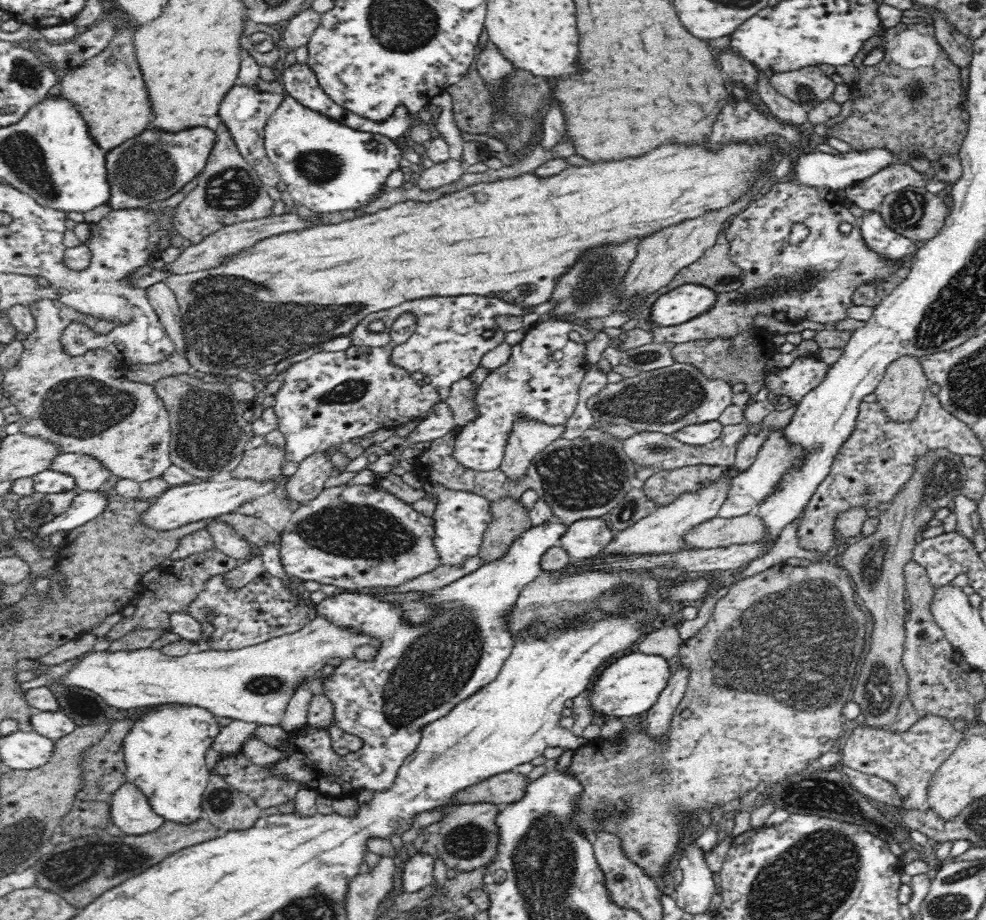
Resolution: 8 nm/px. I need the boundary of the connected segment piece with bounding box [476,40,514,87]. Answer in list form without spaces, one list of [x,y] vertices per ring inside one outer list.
[[[491,40],[484,44],[482,52],[476,56],[476,66],[491,87],[500,85],[506,74],[511,76],[514,67],[504,59],[500,49]]]

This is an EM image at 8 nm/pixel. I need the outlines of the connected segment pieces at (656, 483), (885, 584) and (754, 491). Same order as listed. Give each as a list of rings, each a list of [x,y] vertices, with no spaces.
[[[707,464],[664,469],[641,483],[641,490],[657,509],[670,504],[680,495],[698,494],[704,487],[714,486],[724,478],[724,472],[726,468]]]
[[[934,448],[924,454],[920,454],[914,460],[914,472],[908,478],[908,482],[900,486],[900,490],[894,494],[894,498],[888,502],[888,510],[880,512],[879,524],[876,532],[872,535],[853,540],[845,548],[843,555],[839,559],[851,580],[853,581],[857,600],[861,607],[868,612],[873,627],[870,637],[870,647],[863,657],[863,663],[858,670],[858,681],[854,688],[852,699],[858,707],[860,713],[866,716],[864,722],[868,727],[887,728],[897,715],[900,705],[906,700],[908,692],[908,675],[902,664],[902,650],[904,650],[905,621],[904,616],[908,612],[904,606],[904,594],[907,592],[907,584],[904,576],[904,567],[908,561],[912,561],[912,550],[915,548],[915,536],[925,528],[928,520],[934,520],[934,510],[936,508],[952,507],[956,496],[962,492],[962,487],[966,482],[968,468],[962,462],[962,454],[956,454],[947,448]]]
[[[785,426],[782,428],[772,428],[770,434],[764,438],[760,450],[756,455],[756,460],[737,476],[731,478],[730,488],[726,500],[722,503],[719,516],[722,518],[734,518],[748,513],[756,512],[759,506],[769,498],[769,496],[779,489],[783,476],[790,470],[801,471],[807,458],[815,453],[819,446],[805,448],[797,442],[789,442],[784,434]]]

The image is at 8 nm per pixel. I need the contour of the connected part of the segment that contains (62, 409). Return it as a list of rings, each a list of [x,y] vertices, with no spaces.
[[[44,298],[28,307],[34,315],[35,326],[32,333],[26,335],[20,358],[4,371],[4,397],[16,407],[21,417],[19,432],[32,436],[47,437],[47,440],[59,441],[63,452],[89,454],[104,462],[104,466],[117,477],[130,478],[138,482],[161,476],[171,461],[171,420],[164,399],[156,394],[151,384],[130,381],[121,373],[116,357],[103,348],[92,348],[80,354],[70,356],[63,347],[63,330],[70,324],[82,324],[92,327],[96,334],[106,334],[117,327],[117,322],[104,321],[91,314],[84,314],[59,302],[58,299]]]

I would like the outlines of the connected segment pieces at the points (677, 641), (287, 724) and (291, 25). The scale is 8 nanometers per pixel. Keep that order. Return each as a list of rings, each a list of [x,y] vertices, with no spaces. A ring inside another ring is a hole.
[[[678,625],[649,630],[645,638],[638,640],[638,653],[657,654],[666,660],[672,659],[679,652],[683,638],[679,635]]]
[[[306,678],[306,682],[302,686],[298,686],[294,696],[290,698],[286,712],[284,712],[284,718],[280,722],[280,727],[285,731],[295,732],[307,725],[307,709],[311,698],[314,696],[314,692],[310,690],[312,680],[314,678]]]
[[[307,5],[303,11],[289,20],[283,35],[284,44],[290,52],[308,44],[318,22],[320,22],[320,16],[321,14],[312,11]]]

